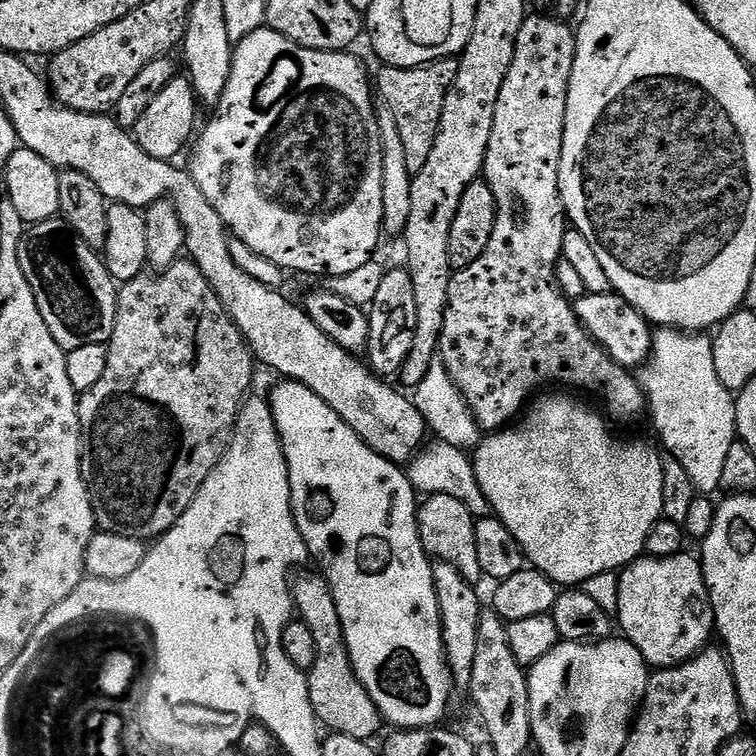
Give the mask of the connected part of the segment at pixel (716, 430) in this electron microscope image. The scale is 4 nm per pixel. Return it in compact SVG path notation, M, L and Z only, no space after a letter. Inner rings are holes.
M659 327L653 333L651 354L636 374L644 392L649 415L652 414L654 426L663 442L663 449L680 462L699 495L713 495L721 489L727 451L738 438L736 398L722 385L718 370L715 369L712 341L713 339L705 333L689 333L678 328Z

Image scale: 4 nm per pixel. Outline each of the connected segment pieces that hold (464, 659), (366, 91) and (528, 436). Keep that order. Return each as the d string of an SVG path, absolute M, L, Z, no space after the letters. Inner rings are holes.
M445 560L433 563L434 590L438 594L438 610L440 611L440 624L444 649L448 659L448 668L452 672L452 683L457 689L467 689L470 674L474 670L474 654L478 647L478 622L482 605L477 585L471 584L450 562Z
M270 27L254 30L242 42L235 45L232 54L232 69L230 82L226 82L226 90L219 104L215 105L216 117L195 137L192 152L192 168L190 174L206 194L206 202L218 210L218 218L228 227L229 233L235 239L241 240L254 254L274 262L285 273L301 272L304 276L324 276L331 278L350 274L350 270L358 270L358 266L366 266L368 260L377 255L376 247L382 241L384 223L382 222L382 142L378 134L376 121L376 104L374 103L374 88L370 83L370 72L364 69L364 64L351 51L323 52L298 46L290 38L278 34Z
M541 395L523 413L522 419L515 426L509 426L499 432L485 435L480 441L479 448L475 449L474 463L478 486L482 486L482 494L486 494L489 509L494 513L496 519L506 526L506 530L510 530L510 534L514 534L514 538L518 538L518 546L522 546L525 561L531 567L537 568L542 574L546 574L546 578L553 580L557 586L582 586L587 580L594 578L594 574L619 573L645 555L646 538L650 535L650 530L654 530L654 526L664 515L663 464L665 457L656 444L657 449L644 440L619 440L608 429L609 421L599 411L596 413L594 409L587 408L582 401L572 397L575 395L564 395L568 396Z

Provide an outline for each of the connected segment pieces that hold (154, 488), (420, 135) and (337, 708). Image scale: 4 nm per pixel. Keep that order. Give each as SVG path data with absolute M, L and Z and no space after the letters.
M188 258L175 260L169 268L163 269L159 274L145 274L133 280L125 280L119 285L116 293L116 325L107 345L108 357L102 379L94 385L94 390L79 397L80 433L84 435L85 447L80 459L82 474L88 484L99 531L152 542L171 530L174 522L178 522L178 518L186 514L190 502L194 502L198 490L202 490L202 482L210 478L214 466L218 466L218 462L224 457L224 451L232 442L232 431L240 413L240 405L253 391L252 375L255 374L256 368L258 369L258 364L252 355L252 349L244 340L244 335L240 333L238 326L224 309L218 294L210 286L206 274L202 274L200 267Z
M449 58L446 60L436 60L432 64L423 64L413 68L390 68L381 67L381 72L374 76L374 88L378 93L379 99L394 114L394 123L398 126L398 135L402 137L406 157L406 170L410 170L412 177L430 162L430 154L434 150L434 138L438 138L438 126L442 122L442 106L446 106L446 94L450 86L456 81L458 74L459 59Z
M300 570L291 577L292 585L292 603L295 611L298 613L299 619L303 620L306 626L310 626L310 634L314 634L314 647L317 650L314 658L314 666L308 673L308 697L312 703L312 709L316 715L317 721L329 733L337 736L349 736L350 738L358 738L365 742L375 741L375 736L380 732L380 724L382 725L382 717L378 706L374 706L374 698L370 698L370 694L366 694L366 686L362 686L362 682L358 682L358 678L352 669L350 662L350 654L346 646L346 638L342 630L342 622L338 618L338 606L334 602L334 594L330 590L330 586L326 582L326 578L320 575L319 571L304 572L308 570Z

